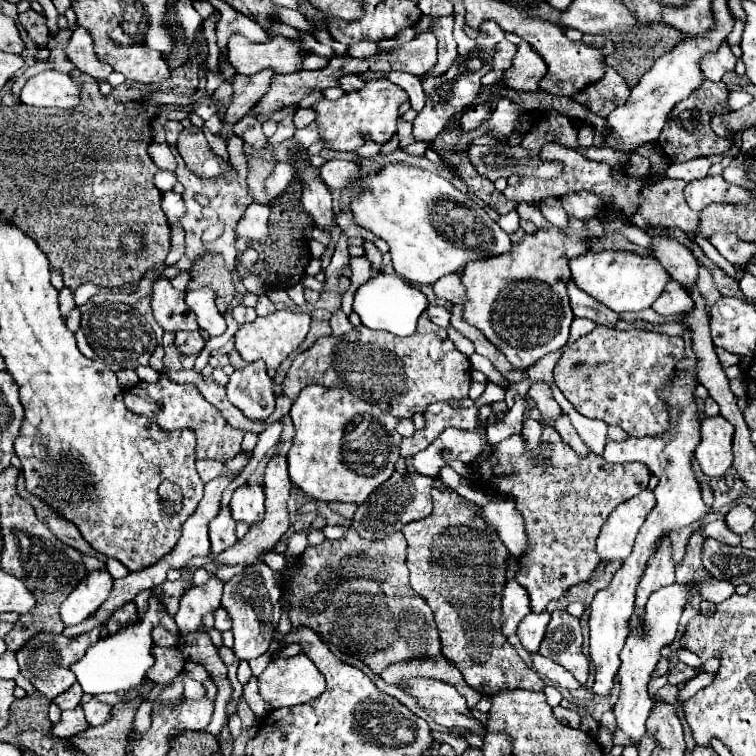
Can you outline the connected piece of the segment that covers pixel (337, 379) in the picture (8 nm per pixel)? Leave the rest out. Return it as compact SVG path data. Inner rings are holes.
M424 311L410 338L396 338L388 332L354 328L344 338L320 338L312 348L300 352L284 378L282 394L296 398L306 382L340 386L358 398L378 404L384 412L398 418L424 414L434 402L468 398L470 360L456 350L446 330L436 326Z

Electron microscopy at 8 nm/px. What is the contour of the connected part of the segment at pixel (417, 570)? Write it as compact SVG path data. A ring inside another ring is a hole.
M432 490L434 512L424 520L410 522L402 526L402 534L408 542L408 570L410 584L416 594L420 594L432 608L434 620L438 624L438 634L442 642L442 654L458 666L466 684L480 692L482 696L494 696L506 690L544 690L544 680L540 674L530 670L524 660L510 646L502 634L502 590L506 584L506 560L510 558L508 548L500 540L498 532L476 512L478 504L462 498L454 490Z

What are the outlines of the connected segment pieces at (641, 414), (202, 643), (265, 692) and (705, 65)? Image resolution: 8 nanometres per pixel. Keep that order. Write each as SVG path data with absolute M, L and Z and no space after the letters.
M594 328L590 334L578 338L572 346L566 346L562 358L554 366L554 384L562 390L574 408L586 416L606 424L620 426L628 436L656 436L668 428L668 412L664 402L658 398L660 386L672 380L676 366L684 356L686 344L680 336L666 336L646 330L608 330Z
M206 632L186 634L184 642L182 642L182 654L184 654L186 660L202 664L206 668L206 672L210 674L210 678L218 686L218 694L216 694L216 700L214 700L212 722L206 726L206 732L210 732L214 736L220 736L220 732L226 724L226 718L228 718L226 706L232 700L232 686L230 686L230 680L226 676L228 670L226 670L224 662L220 660L216 646L212 644L212 640Z
M296 654L292 658L278 658L268 664L268 668L258 676L260 694L272 708L292 708L318 698L324 692L324 676L316 670L306 654Z
M722 44L714 54L706 54L700 60L702 76L706 80L712 80L712 82L720 82L720 78L726 72L732 72L734 66L736 66L736 56L732 54L732 50L730 50L728 44Z

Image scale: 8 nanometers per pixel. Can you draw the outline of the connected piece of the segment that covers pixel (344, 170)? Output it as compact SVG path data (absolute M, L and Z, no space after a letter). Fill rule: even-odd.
M326 160L320 166L320 178L330 188L346 188L352 186L356 178L360 178L360 168L346 160Z

